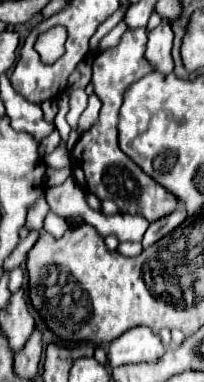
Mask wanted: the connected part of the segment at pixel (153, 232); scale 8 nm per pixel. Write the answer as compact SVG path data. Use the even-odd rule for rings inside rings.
M178 207L178 209L176 209L174 213L170 213L168 217L162 217L160 221L152 221L150 227L148 227L146 233L144 233L142 245L144 245L144 247L150 247L152 243L160 241L164 235L168 235L172 229L176 229L184 219L186 219L186 209L184 209L184 207Z

